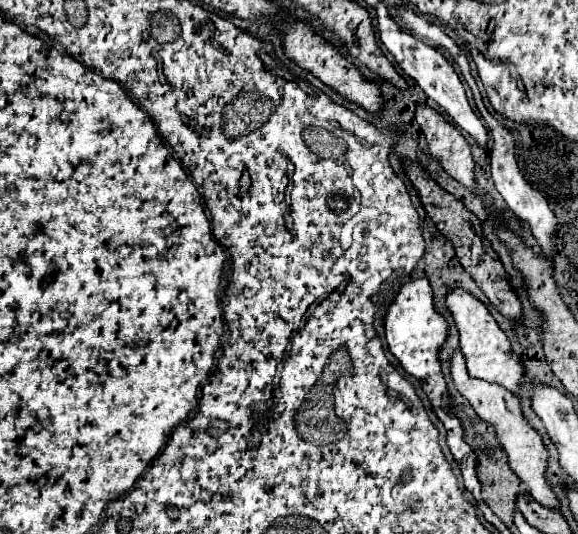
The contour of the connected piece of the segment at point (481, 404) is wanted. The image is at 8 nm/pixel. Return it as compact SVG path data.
M459 349L455 353L451 353L449 369L451 369L451 379L455 383L455 389L471 403L471 407L477 411L477 415L481 419L485 419L487 423L491 423L497 429L499 441L501 441L505 453L509 455L509 467L527 485L531 497L535 497L535 501L539 501L541 505L547 505L547 507L555 509L557 507L557 497L555 497L555 493L551 491L551 487L545 481L545 467L547 467L549 453L547 453L539 433L523 419L519 399L509 389L505 389L505 387L501 387L497 383L489 383L489 381L483 381L483 379L469 377L465 357L463 357L463 353Z

